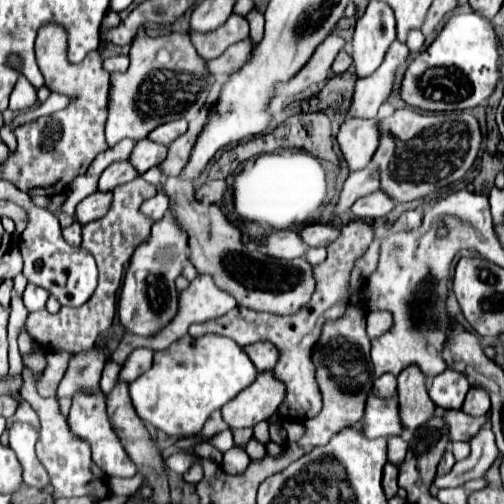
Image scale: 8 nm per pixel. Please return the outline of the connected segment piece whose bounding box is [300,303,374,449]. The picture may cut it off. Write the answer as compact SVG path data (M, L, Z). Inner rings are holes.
M356 303L348 305L344 317L324 325L322 337L314 347L312 361L316 365L316 381L324 397L324 407L316 417L304 423L306 435L300 439L300 445L306 449L326 445L334 433L362 421L366 397L374 383L374 369L370 361L370 339L366 335L366 313Z

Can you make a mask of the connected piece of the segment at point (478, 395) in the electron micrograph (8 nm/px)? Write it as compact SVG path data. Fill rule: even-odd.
M470 389L466 395L466 401L462 405L462 411L472 417L480 417L480 415L486 415L488 409L490 409L490 397L486 395L486 391Z

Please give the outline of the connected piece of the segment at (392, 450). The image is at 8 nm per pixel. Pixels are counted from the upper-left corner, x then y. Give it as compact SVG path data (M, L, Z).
M390 437L388 439L386 455L388 455L388 461L392 465L400 465L404 461L404 457L406 457L406 451L408 451L408 443L402 437Z

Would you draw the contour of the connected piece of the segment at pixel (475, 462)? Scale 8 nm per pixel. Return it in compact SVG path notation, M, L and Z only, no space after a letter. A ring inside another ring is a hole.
M488 411L486 425L470 439L470 445L472 445L472 451L466 459L456 461L456 465L450 469L450 473L438 475L434 479L434 485L438 489L462 487L470 479L484 477L486 469L494 463L494 459L498 457L498 447L494 443L494 433L492 433L492 425L490 425L490 411Z

